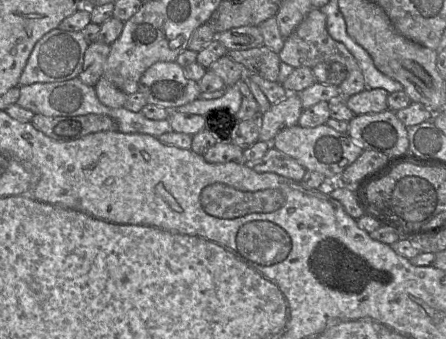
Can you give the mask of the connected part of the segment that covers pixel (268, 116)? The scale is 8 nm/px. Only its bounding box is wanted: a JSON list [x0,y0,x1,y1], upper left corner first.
[259,93,302,143]

